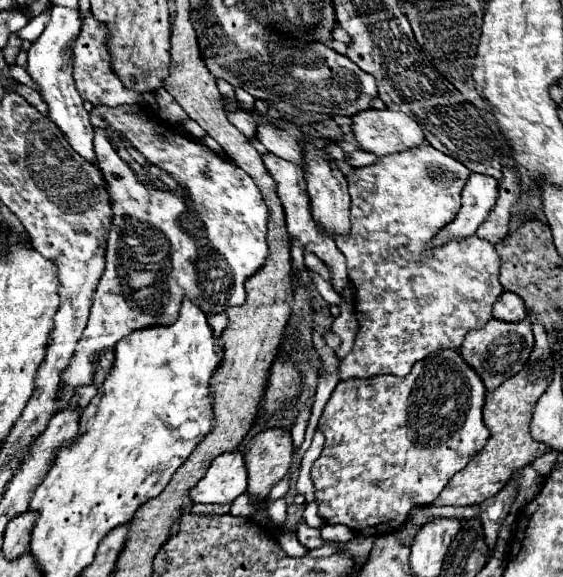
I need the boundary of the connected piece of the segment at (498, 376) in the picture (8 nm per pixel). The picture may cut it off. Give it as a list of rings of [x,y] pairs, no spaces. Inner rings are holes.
[[[491,319],[483,329],[475,329],[465,335],[465,341],[461,345],[461,355],[465,363],[473,367],[475,373],[481,377],[487,391],[495,391],[495,387],[499,387],[511,375],[517,375],[525,367],[531,355],[533,343],[535,341],[533,341],[529,319],[519,323],[503,323],[503,321]]]

